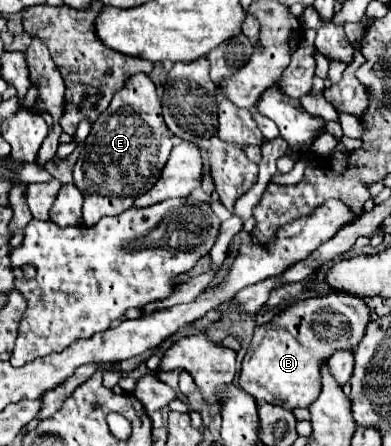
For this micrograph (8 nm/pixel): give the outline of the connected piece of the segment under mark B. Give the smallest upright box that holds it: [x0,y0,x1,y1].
[241,291,371,411]

